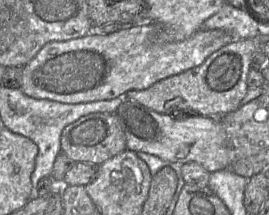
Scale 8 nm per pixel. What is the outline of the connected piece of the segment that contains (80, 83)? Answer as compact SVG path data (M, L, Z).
M156 23L122 28L109 35L89 34L68 41L50 42L22 67L20 89L29 97L47 99L66 104L111 100L130 90L144 90L154 83L201 65L208 56L231 43L234 37L220 29L198 30L188 38L165 38Z

